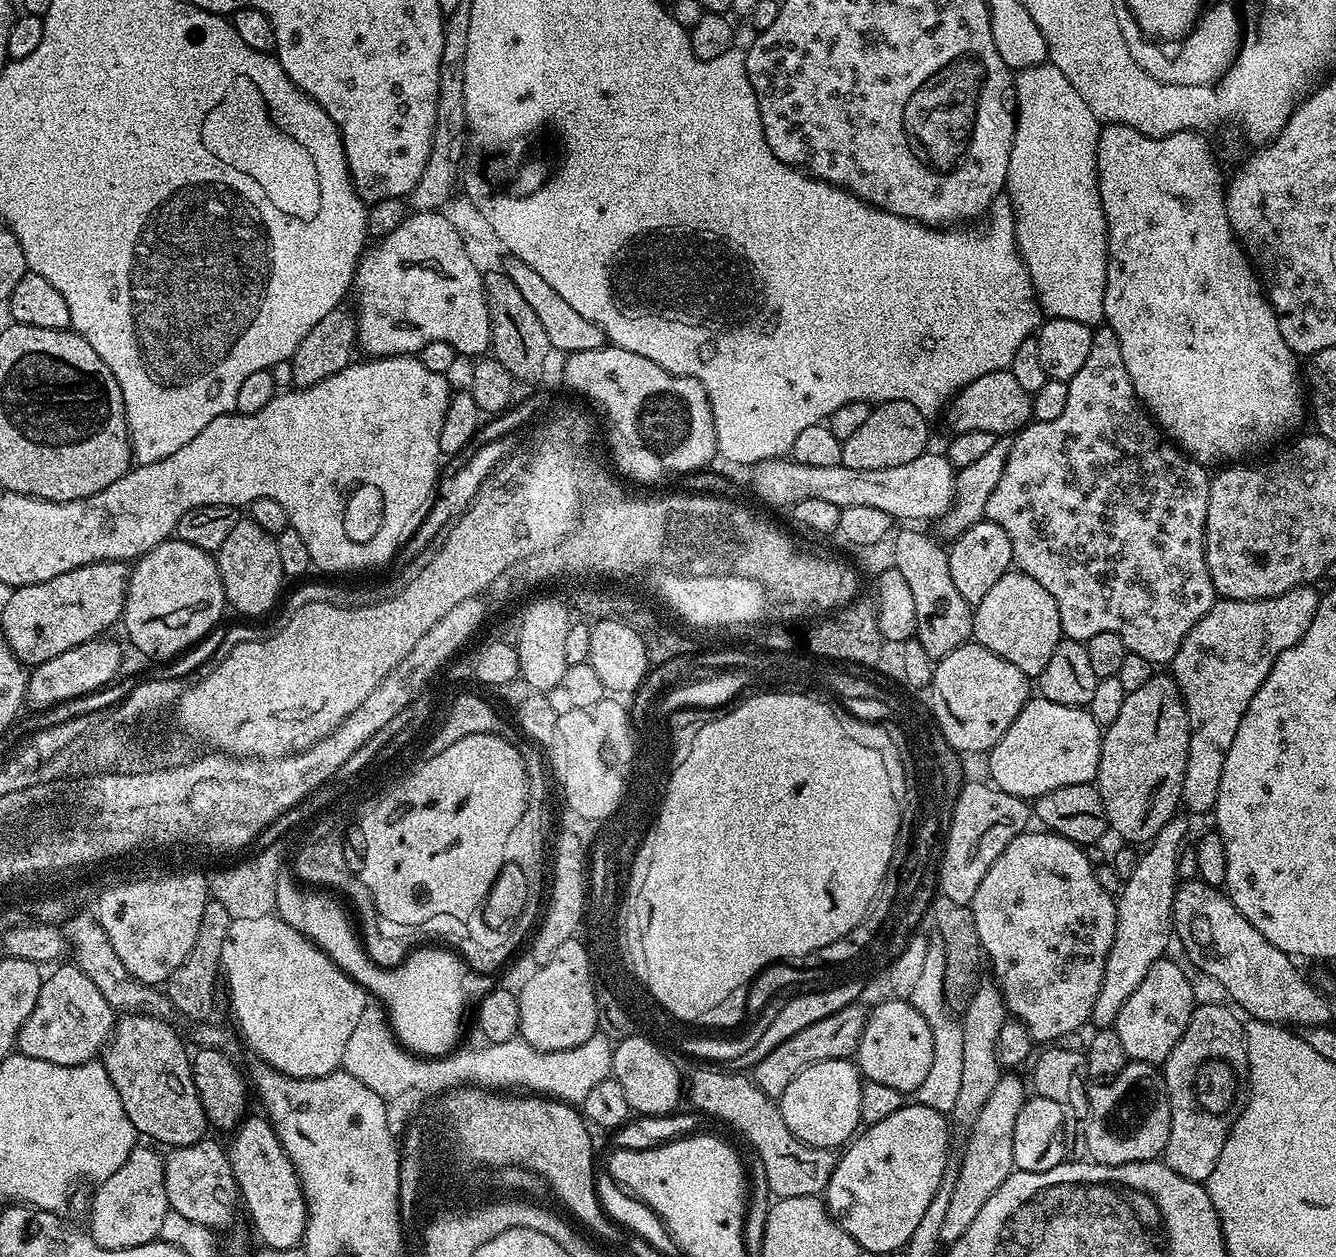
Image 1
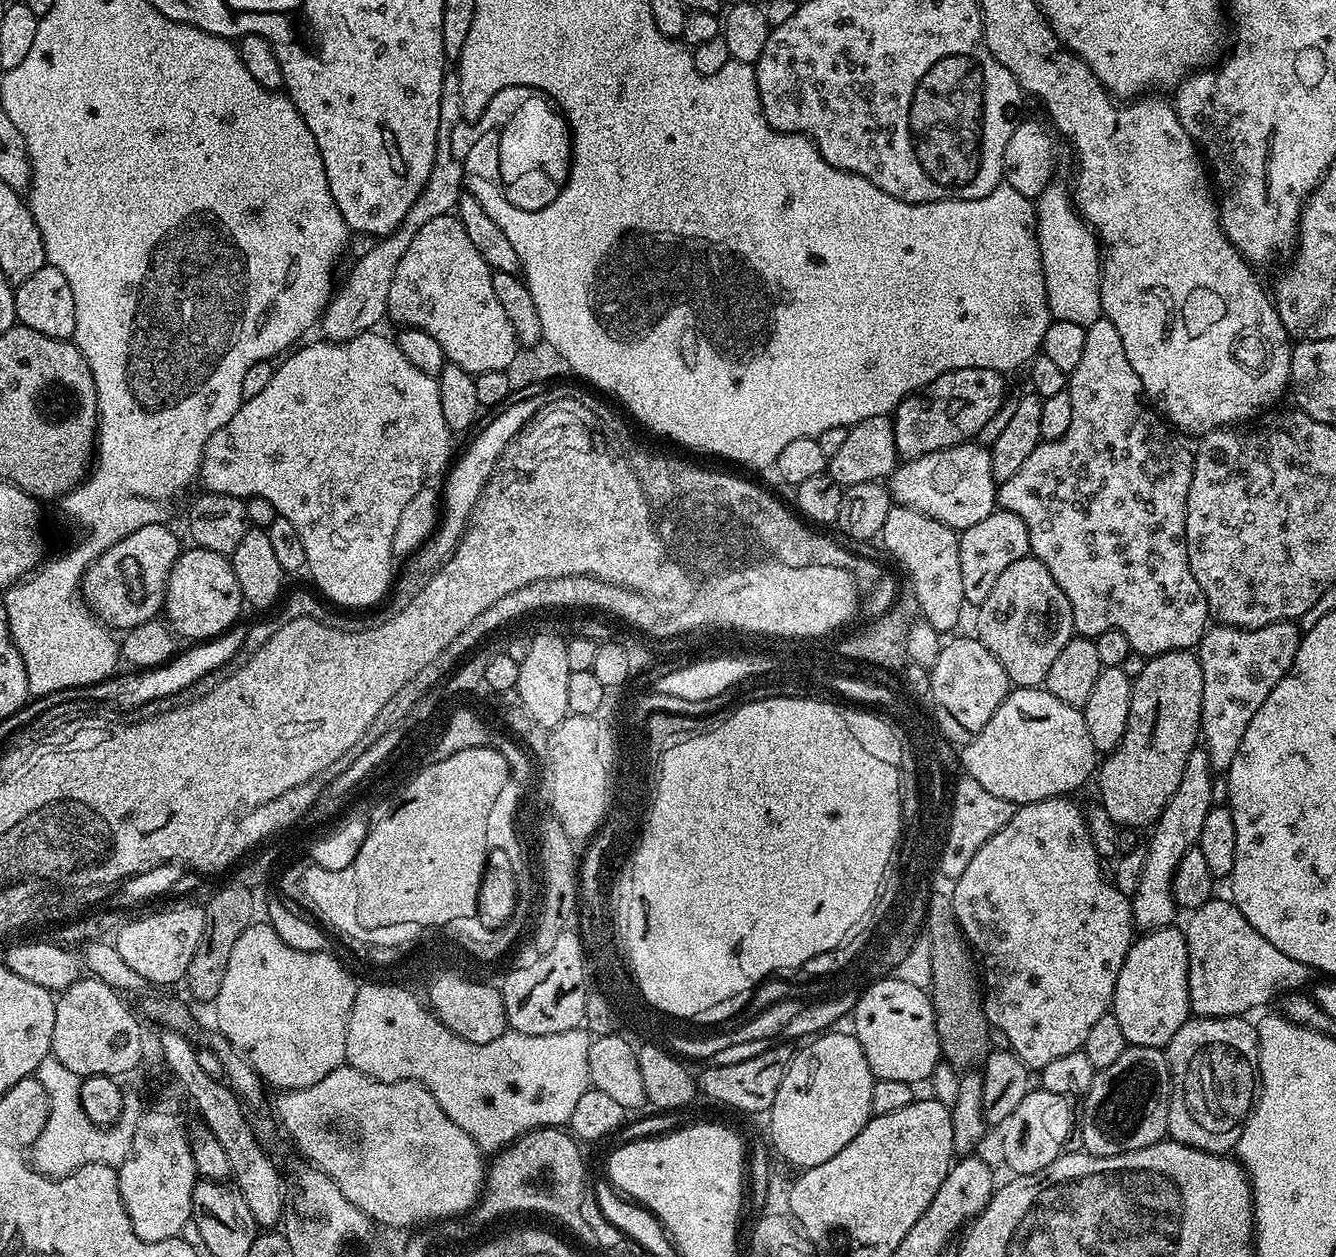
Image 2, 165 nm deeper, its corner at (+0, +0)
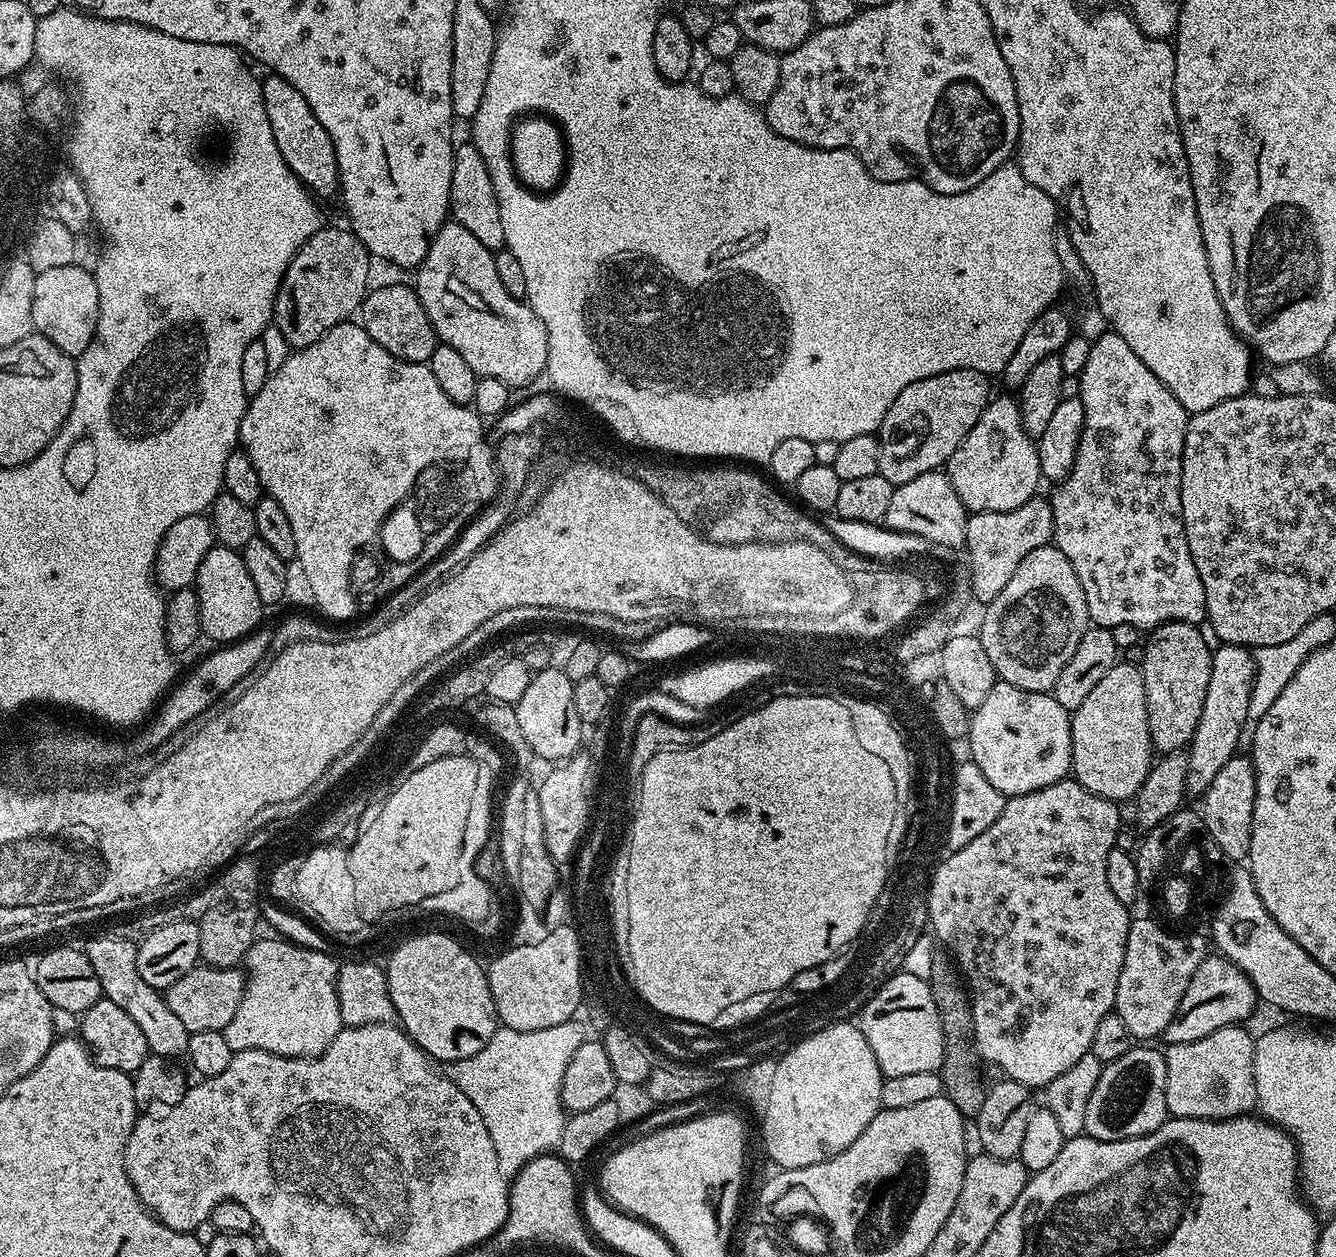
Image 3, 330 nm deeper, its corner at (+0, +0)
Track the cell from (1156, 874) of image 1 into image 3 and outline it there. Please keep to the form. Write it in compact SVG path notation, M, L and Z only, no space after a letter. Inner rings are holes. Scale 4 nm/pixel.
M1220 644L1212 653L1212 669L1210 670L1210 686L1206 689L1206 703L1202 706L1202 718L1198 718L1198 726L1192 735L1192 742L1188 745L1186 751L1188 754L1188 765L1186 766L1186 786L1189 793L1196 792L1202 794L1209 786L1210 782L1214 782L1214 777L1222 770L1222 766L1226 766L1226 762L1230 762L1230 758L1237 755L1238 734L1242 733L1242 724L1247 716L1247 706L1250 704L1252 684L1256 676L1256 664L1253 653L1247 648L1238 646L1237 644Z

